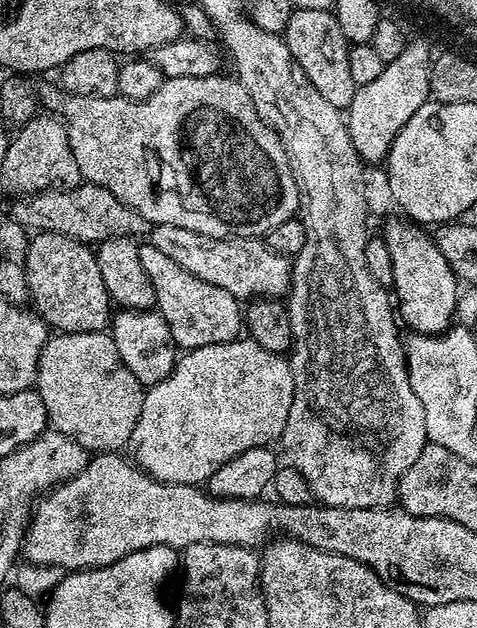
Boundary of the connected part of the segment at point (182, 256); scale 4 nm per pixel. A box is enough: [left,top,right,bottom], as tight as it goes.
[150,225,292,299]

